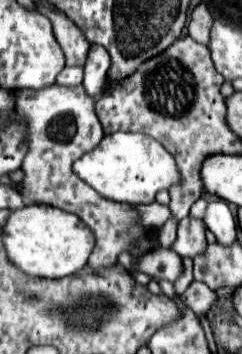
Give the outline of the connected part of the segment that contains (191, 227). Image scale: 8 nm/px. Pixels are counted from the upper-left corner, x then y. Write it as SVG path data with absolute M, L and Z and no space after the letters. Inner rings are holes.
M186 217L178 223L178 235L172 243L172 251L176 251L180 257L198 257L206 249L206 237L204 237L204 223L192 217Z

